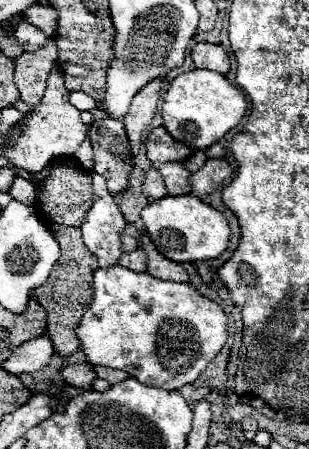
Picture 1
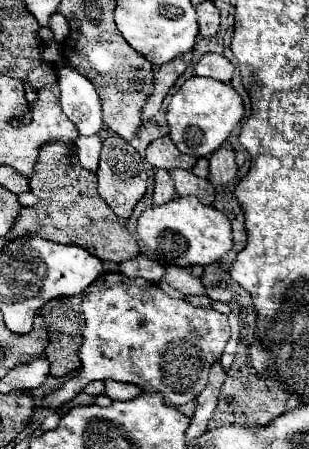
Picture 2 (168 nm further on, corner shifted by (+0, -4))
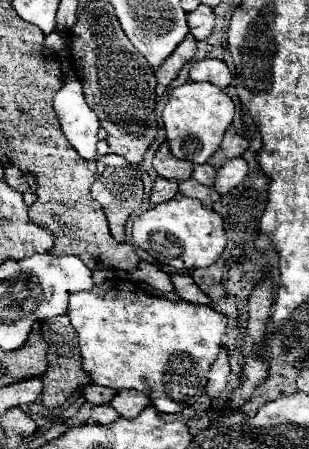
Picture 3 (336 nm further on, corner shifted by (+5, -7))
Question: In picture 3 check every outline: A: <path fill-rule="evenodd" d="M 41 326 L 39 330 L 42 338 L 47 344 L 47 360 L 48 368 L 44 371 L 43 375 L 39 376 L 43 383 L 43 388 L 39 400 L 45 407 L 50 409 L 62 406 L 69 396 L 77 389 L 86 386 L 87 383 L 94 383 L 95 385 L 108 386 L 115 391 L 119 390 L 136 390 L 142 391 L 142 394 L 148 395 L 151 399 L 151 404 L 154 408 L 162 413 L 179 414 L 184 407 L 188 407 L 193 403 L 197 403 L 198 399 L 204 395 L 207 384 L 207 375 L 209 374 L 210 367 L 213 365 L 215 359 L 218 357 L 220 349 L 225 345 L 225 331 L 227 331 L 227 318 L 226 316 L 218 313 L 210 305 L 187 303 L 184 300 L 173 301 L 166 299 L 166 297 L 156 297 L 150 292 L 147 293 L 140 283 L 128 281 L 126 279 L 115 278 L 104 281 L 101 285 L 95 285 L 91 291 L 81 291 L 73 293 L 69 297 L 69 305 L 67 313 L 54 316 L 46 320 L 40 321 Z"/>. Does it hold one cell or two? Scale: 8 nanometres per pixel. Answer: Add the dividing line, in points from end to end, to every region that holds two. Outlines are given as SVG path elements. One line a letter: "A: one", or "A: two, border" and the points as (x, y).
A: two, border (67, 313), (69, 323), (73, 327), (78, 340), (79, 362), (91, 381)

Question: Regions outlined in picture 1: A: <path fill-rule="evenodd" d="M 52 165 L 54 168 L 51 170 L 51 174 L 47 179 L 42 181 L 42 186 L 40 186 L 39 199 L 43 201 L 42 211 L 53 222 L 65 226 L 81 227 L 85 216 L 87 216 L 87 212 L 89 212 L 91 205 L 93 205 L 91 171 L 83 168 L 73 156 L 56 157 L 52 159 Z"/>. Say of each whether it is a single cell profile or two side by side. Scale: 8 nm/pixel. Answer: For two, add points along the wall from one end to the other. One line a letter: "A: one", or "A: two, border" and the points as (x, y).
A: one

